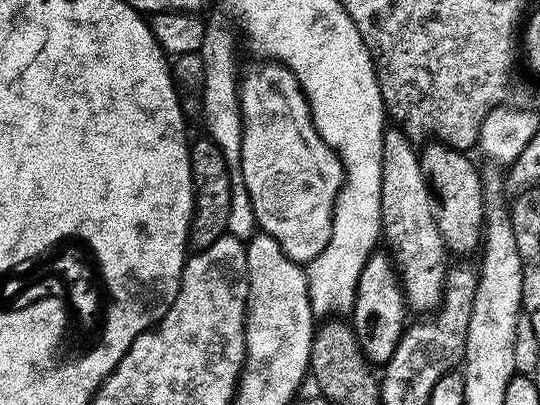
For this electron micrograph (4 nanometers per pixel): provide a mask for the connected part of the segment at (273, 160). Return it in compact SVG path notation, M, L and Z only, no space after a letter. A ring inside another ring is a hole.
M257 60L254 66L247 67L245 75L242 73L239 78L237 103L241 106L241 172L239 182L243 187L243 194L247 199L248 209L249 206L253 209L253 218L261 225L258 226L260 233L275 239L279 244L279 248L283 250L285 255L287 255L292 262L300 262L302 264L313 262L315 256L319 256L319 252L323 252L323 248L327 248L327 240L331 240L333 209L337 203L341 186L345 182L345 169L343 168L343 164L339 160L339 156L336 152L323 140L323 136L319 136L319 132L315 128L313 117L309 111L309 102L306 101L305 94L301 91L301 85L295 80L295 76L282 62Z

